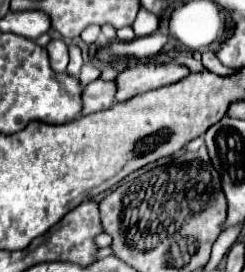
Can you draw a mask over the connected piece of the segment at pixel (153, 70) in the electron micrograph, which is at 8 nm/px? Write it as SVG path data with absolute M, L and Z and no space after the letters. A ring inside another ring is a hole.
M137 64L117 74L115 100L125 102L131 96L149 92L167 84L175 84L183 80L187 74L189 70L177 64Z

